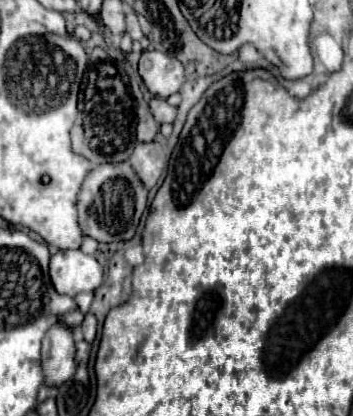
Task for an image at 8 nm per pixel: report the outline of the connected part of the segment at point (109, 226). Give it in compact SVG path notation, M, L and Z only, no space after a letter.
M103 164L87 174L81 194L79 194L79 224L85 236L93 236L97 242L115 242L115 240L131 240L141 214L147 208L147 188L131 168L131 164Z

